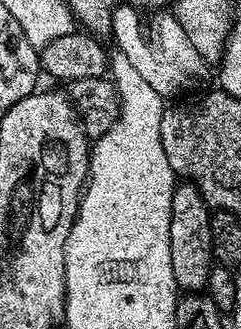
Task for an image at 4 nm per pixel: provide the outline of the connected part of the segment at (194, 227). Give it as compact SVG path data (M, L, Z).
M192 182L177 183L172 195L170 218L170 266L174 270L177 289L188 294L200 294L208 287L208 279L214 267L210 218L212 212L202 194Z

